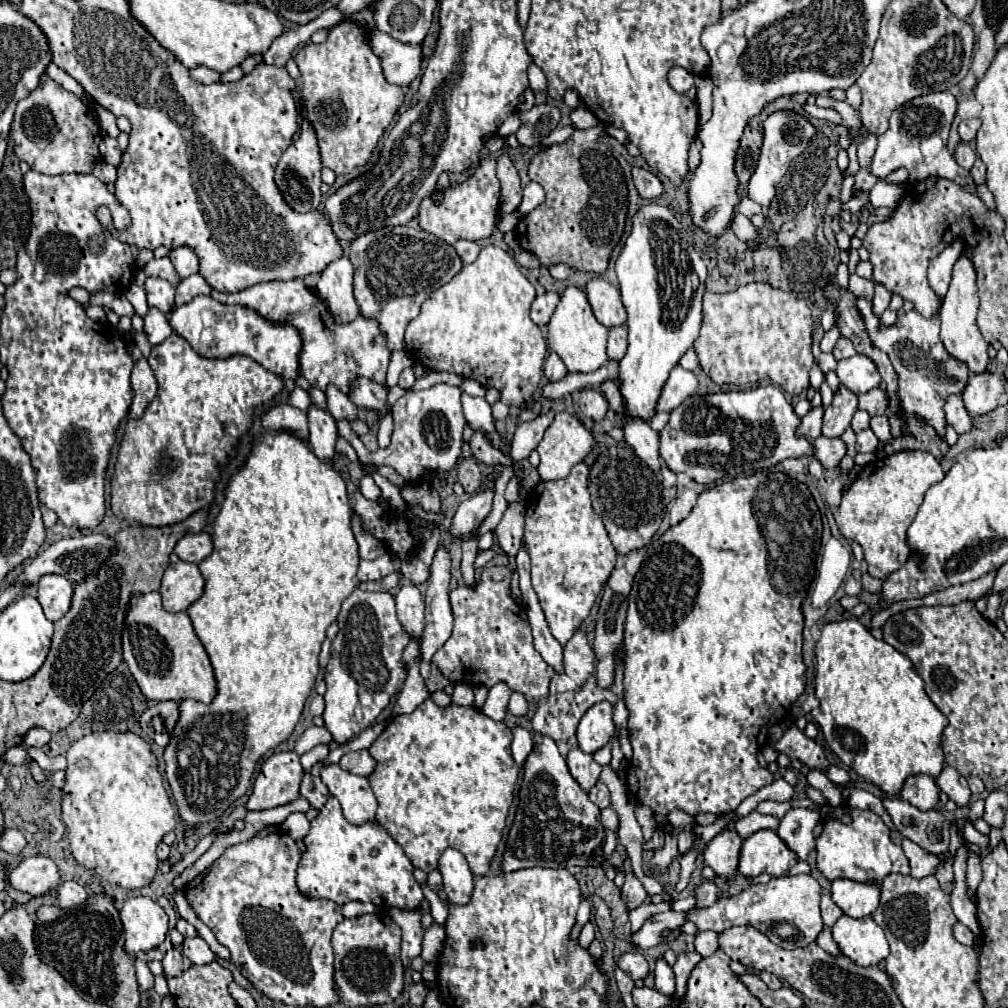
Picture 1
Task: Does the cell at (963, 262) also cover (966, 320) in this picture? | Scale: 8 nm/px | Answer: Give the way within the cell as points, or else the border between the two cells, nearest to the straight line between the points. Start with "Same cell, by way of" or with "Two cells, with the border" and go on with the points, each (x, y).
Same cell, by way of (967, 291)

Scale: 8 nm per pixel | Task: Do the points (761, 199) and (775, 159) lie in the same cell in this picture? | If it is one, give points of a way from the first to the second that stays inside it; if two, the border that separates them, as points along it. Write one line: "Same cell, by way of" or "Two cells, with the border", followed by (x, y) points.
Same cell, by way of (767, 179)

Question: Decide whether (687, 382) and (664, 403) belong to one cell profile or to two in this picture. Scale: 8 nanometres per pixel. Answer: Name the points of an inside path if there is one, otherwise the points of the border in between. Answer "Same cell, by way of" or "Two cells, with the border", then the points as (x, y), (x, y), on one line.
Same cell, by way of (677, 396)

